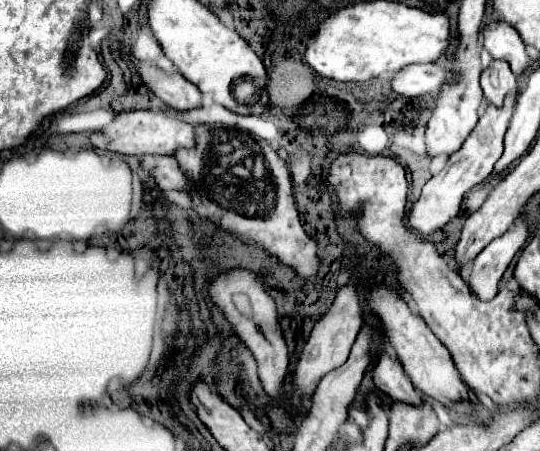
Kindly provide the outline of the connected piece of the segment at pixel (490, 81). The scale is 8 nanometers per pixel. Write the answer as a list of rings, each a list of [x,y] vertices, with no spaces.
[[[493,61],[491,67],[481,73],[481,89],[485,99],[497,107],[503,105],[507,95],[517,93],[519,79],[509,69],[509,63]]]

